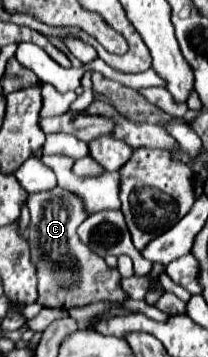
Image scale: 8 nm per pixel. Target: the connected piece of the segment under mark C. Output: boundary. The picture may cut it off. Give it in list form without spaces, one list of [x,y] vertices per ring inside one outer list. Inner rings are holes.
[[[54,187],[46,193],[32,193],[28,199],[30,225],[28,225],[28,245],[30,257],[38,271],[38,299],[40,305],[56,305],[56,309],[72,309],[80,305],[90,305],[102,299],[122,301],[126,293],[120,289],[120,273],[106,265],[102,257],[88,251],[76,235],[76,227],[86,219],[82,201]]]

